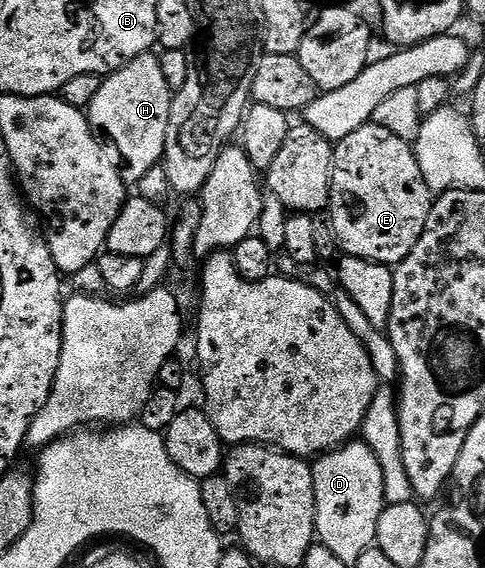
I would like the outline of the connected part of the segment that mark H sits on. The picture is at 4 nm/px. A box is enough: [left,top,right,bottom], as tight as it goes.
[88,53,172,184]

